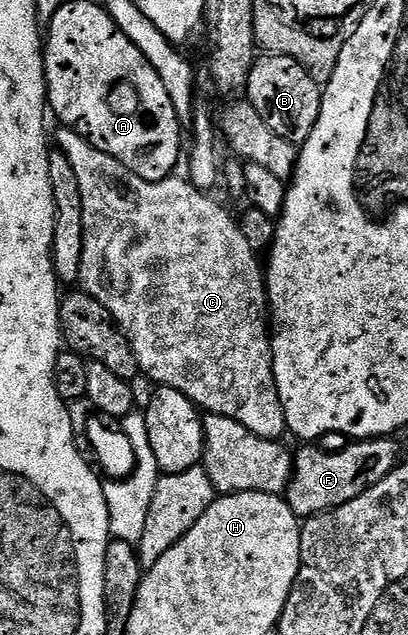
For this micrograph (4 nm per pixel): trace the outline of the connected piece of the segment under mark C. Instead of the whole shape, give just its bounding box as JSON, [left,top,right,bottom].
[56,128,286,439]

